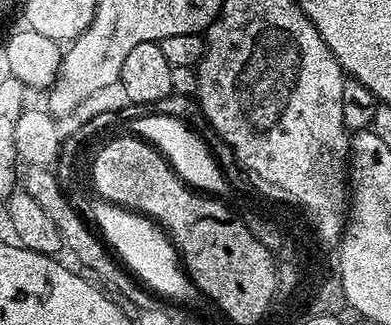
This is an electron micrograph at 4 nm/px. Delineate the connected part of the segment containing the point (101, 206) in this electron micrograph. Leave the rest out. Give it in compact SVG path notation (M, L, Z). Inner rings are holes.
M93 189L93 199L95 221L102 240L148 290L175 301L191 301L197 297L195 283L183 264L187 253L183 253L183 245L175 241L175 233L171 233L155 213L147 213L147 209L139 209L139 205L127 205L127 201L115 201L115 197L107 197L103 189Z

